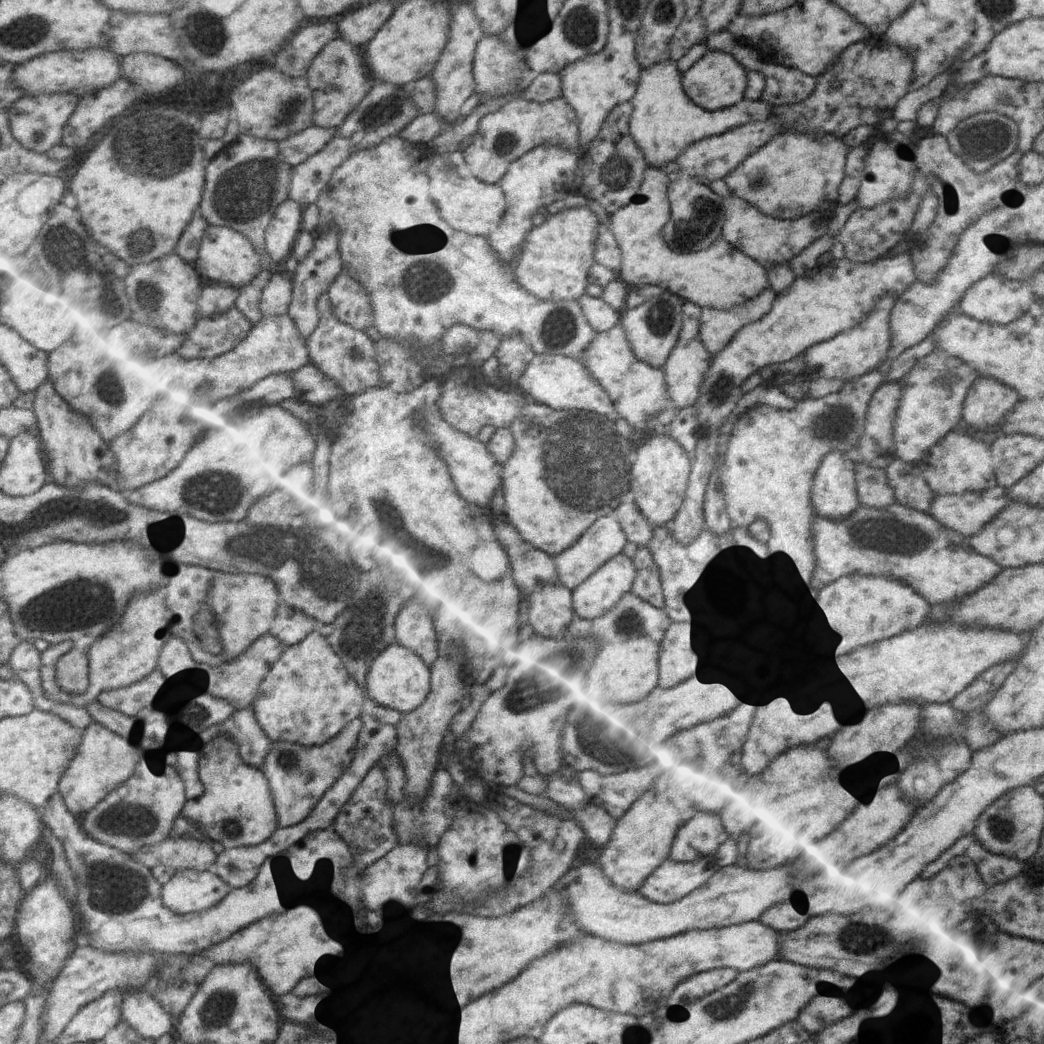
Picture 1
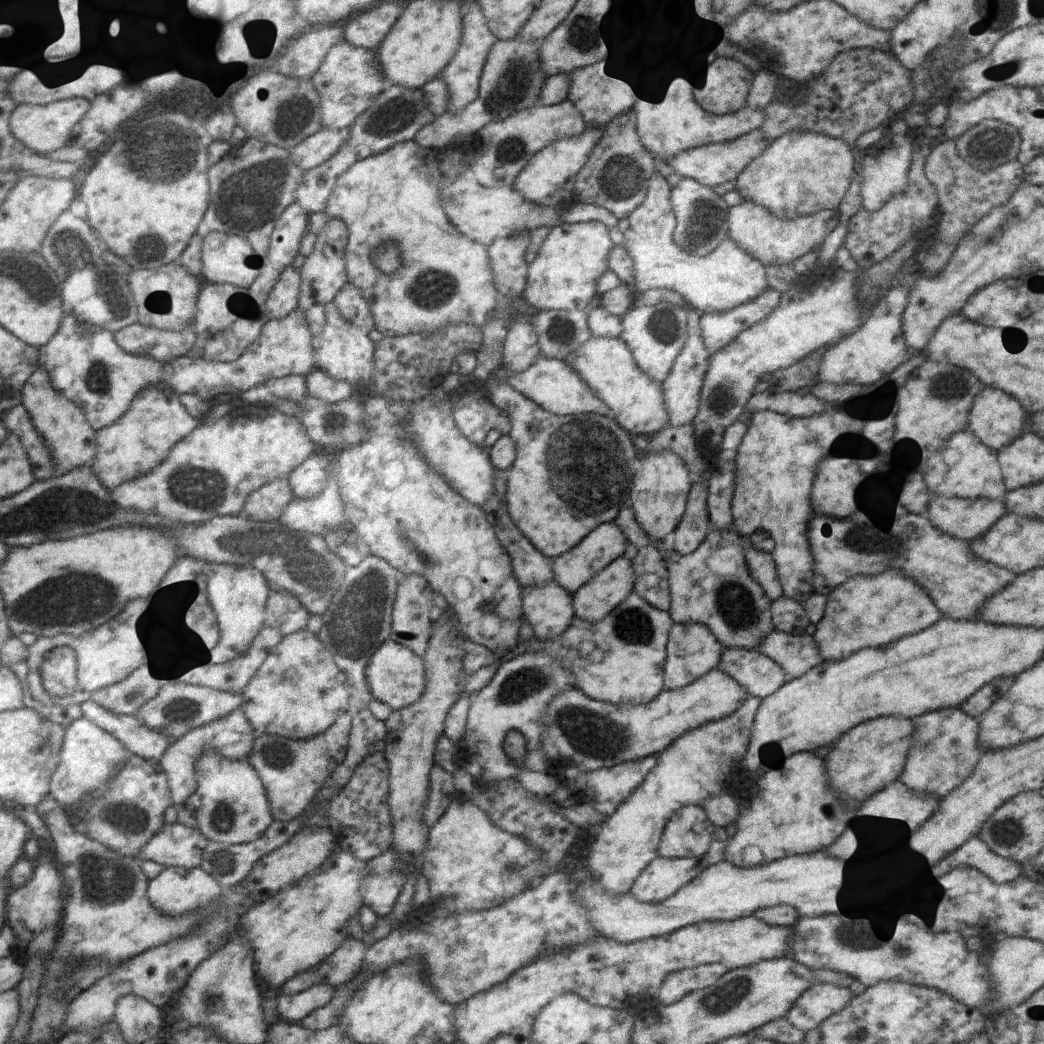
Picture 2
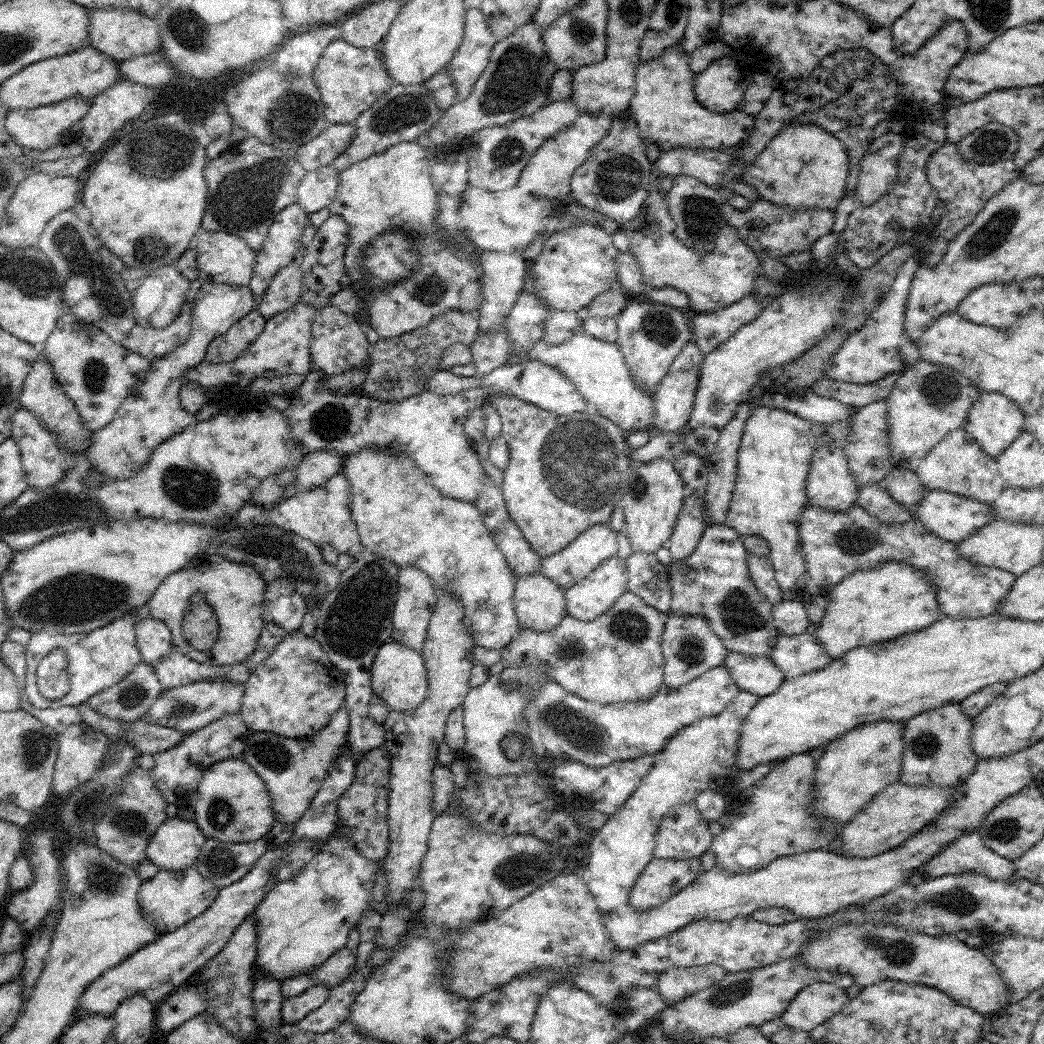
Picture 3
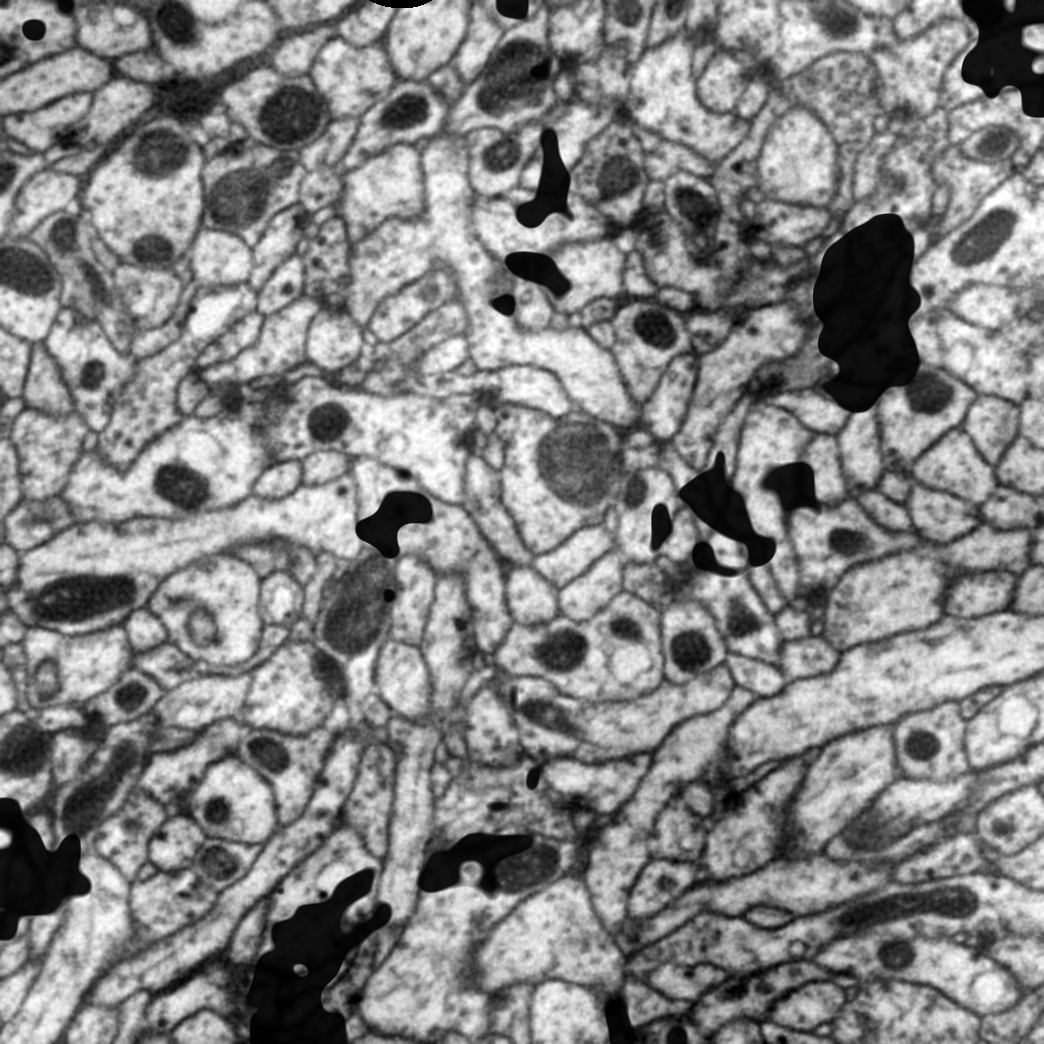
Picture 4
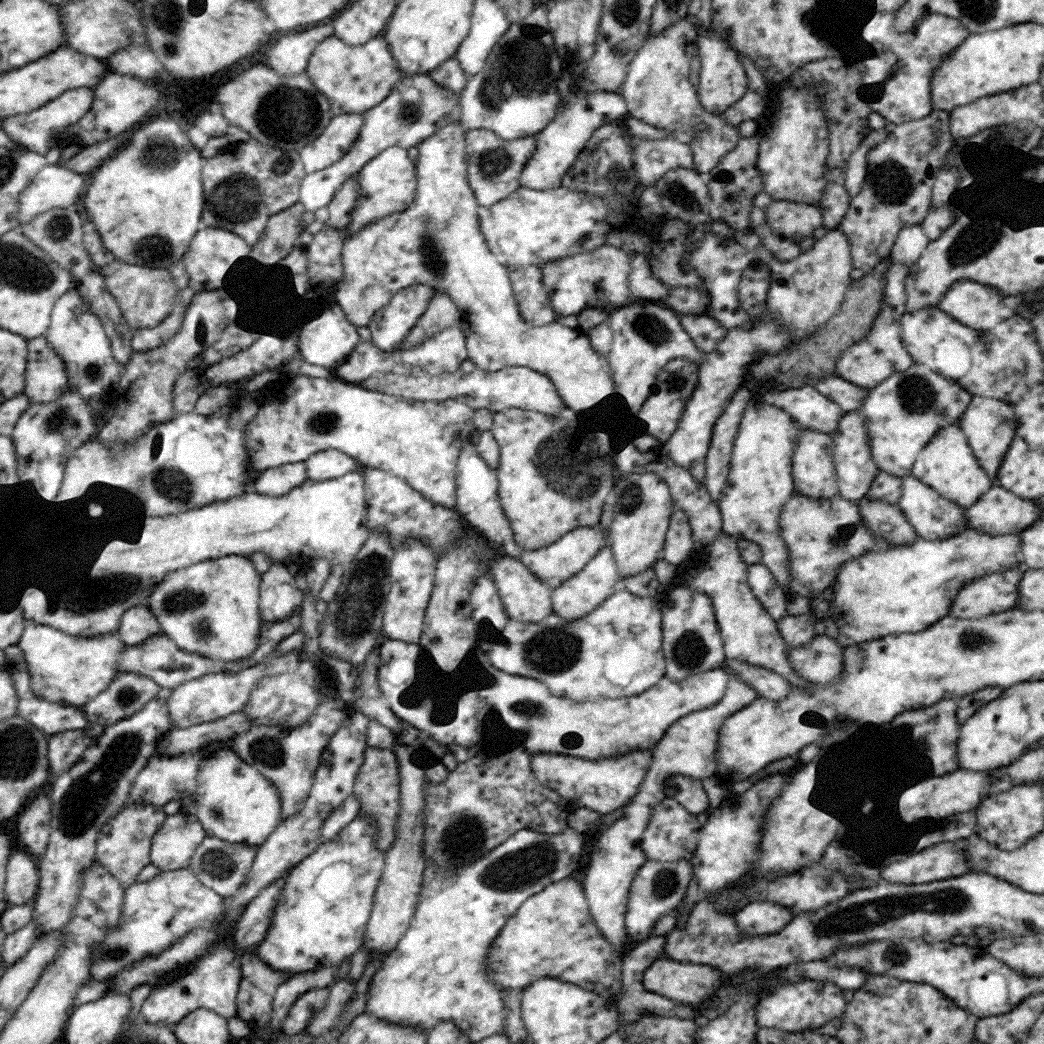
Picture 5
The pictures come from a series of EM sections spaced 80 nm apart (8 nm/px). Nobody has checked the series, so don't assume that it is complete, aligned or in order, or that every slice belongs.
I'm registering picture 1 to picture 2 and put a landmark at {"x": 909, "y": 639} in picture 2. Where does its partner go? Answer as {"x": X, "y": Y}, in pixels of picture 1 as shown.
{"x": 902, "y": 634}

